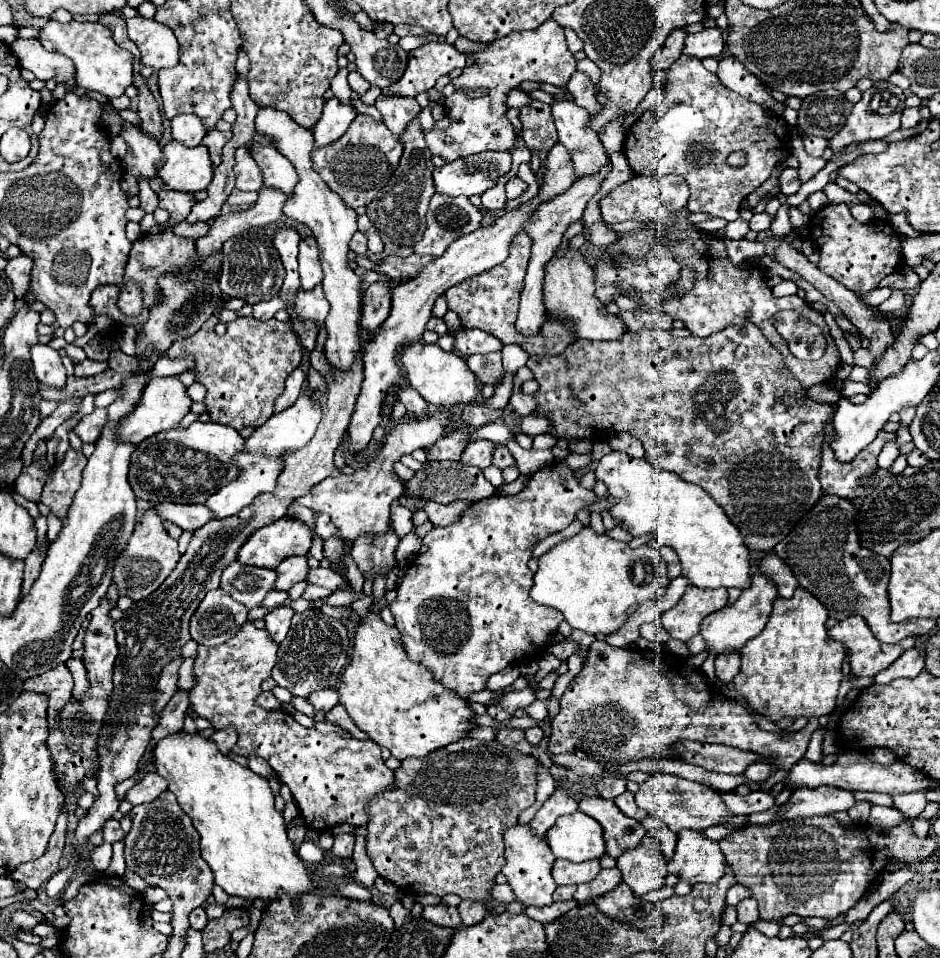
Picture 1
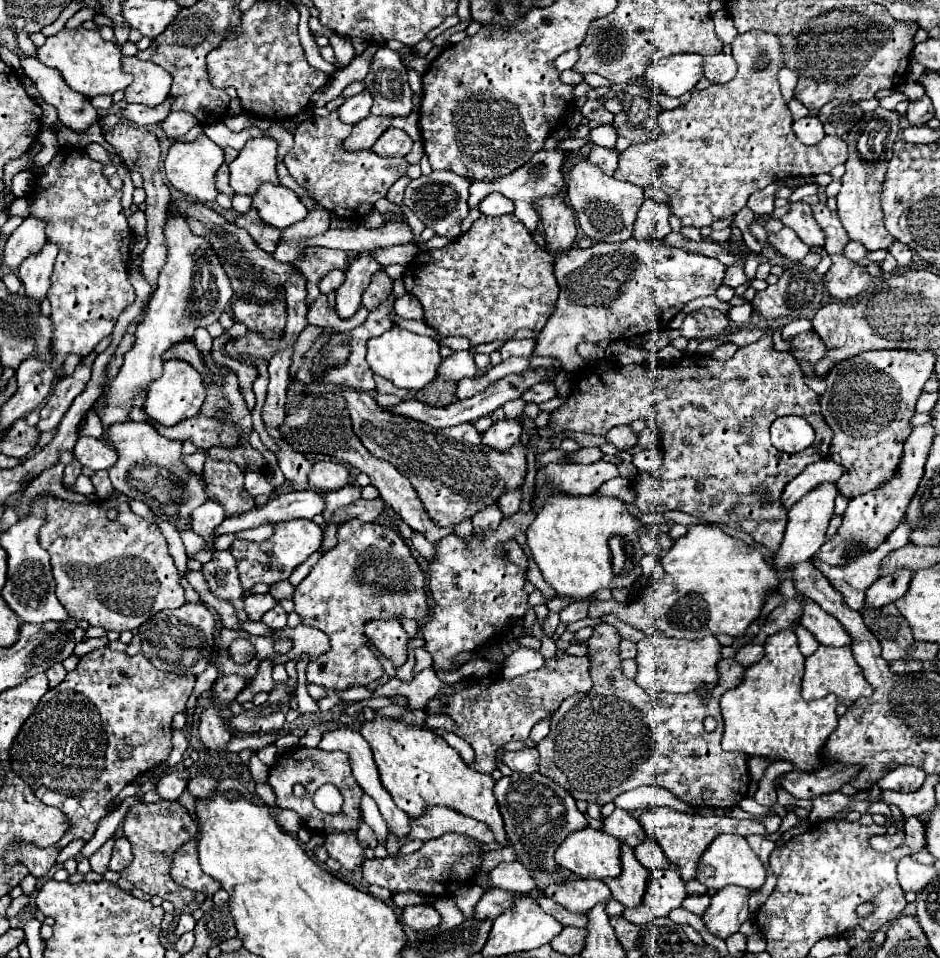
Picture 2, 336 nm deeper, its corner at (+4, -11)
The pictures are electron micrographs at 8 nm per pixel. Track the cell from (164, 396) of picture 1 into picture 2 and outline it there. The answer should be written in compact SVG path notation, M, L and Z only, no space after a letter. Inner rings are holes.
M175 359L165 361L163 375L159 377L159 381L151 383L151 387L147 391L143 411L151 421L155 421L159 425L165 425L165 427L173 427L173 425L181 423L183 419L189 419L189 417L197 415L203 401L205 401L205 395L207 395L207 391L205 391L203 379L189 363L175 361Z

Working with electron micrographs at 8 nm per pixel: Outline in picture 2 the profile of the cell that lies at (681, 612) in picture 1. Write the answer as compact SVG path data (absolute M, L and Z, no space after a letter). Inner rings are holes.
M645 635L639 643L637 643L637 665L639 665L639 673L637 673L637 683L649 693L649 695L657 695L659 691L667 691L667 693L689 693L689 691L697 691L701 687L711 687L717 683L719 675L717 675L717 661L721 659L721 645L715 639L715 635L705 635L703 639L681 639L677 641L677 637L665 637L665 635Z

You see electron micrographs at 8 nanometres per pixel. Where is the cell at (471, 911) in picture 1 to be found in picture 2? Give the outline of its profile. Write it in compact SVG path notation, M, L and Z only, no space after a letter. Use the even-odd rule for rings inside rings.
M487 889L485 895L481 897L481 901L475 907L475 919L481 919L481 921L495 919L509 905L511 905L511 901L509 901L507 891L503 891L503 889Z

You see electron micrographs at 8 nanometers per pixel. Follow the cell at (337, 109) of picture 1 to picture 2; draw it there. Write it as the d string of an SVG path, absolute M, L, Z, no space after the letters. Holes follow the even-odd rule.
M361 91L359 95L345 99L343 105L337 109L337 113L339 113L339 119L341 119L343 123L355 125L355 123L363 121L363 119L369 115L371 105L373 105L371 93L369 93L369 91Z

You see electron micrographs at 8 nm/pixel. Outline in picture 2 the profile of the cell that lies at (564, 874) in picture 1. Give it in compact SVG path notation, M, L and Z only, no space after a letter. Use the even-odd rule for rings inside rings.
M599 879L549 883L541 893L573 913L587 913L593 905L605 903L611 897L611 891Z

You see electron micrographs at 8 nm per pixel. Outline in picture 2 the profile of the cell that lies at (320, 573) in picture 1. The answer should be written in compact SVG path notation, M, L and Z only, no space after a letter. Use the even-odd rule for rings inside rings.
M285 579L285 581L279 581L279 583L275 583L275 585L271 585L271 591L269 591L271 595L275 595L275 599L291 599L293 597L293 593L295 593L295 587Z

